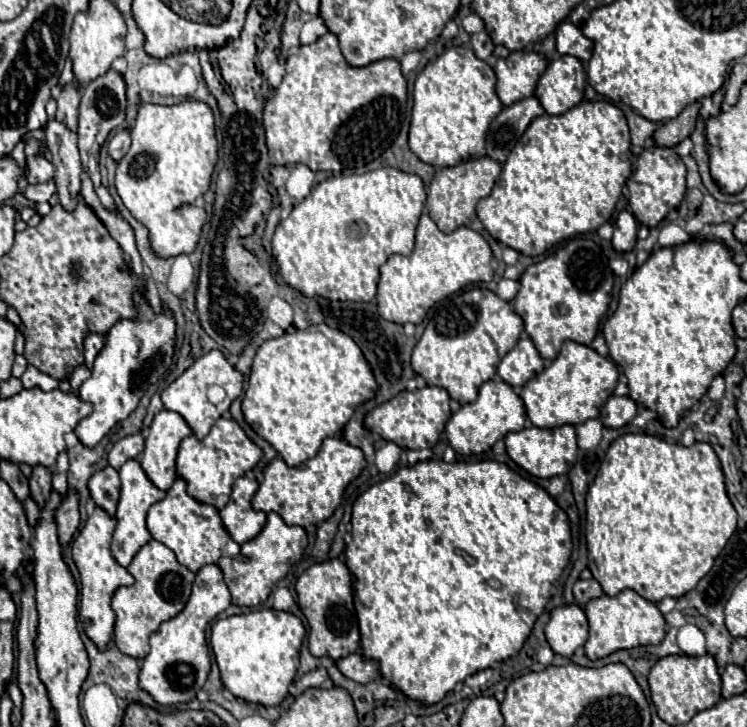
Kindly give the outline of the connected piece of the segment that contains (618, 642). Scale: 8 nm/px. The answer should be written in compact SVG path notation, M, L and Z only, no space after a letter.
M622 590L614 598L610 598L610 596L594 598L586 604L584 612L586 612L588 624L590 624L590 636L584 644L584 650L590 660L604 658L622 648L660 644L666 634L666 622L664 622L664 616L660 614L658 606L654 602L644 600L634 590Z

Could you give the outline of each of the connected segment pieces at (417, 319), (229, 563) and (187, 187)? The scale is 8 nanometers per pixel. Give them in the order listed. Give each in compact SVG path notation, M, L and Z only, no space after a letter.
M422 214L416 228L416 248L410 256L394 254L380 268L378 282L378 314L394 324L420 324L426 312L442 298L476 282L492 280L492 250L488 242L474 230L460 226L450 234L436 228L428 214Z
M270 512L264 530L254 540L244 542L240 546L240 554L246 560L236 560L236 558L218 560L218 566L224 574L224 582L232 594L232 604L248 606L248 608L262 604L268 598L268 594L272 592L274 584L288 574L288 570L294 562L300 560L306 544L308 544L308 540L306 540L304 528L288 526L288 524L284 524L284 520L278 514Z
M188 98L176 106L156 106L142 104L136 116L136 124L130 130L132 146L128 154L118 162L116 168L116 190L130 210L130 214L148 228L150 246L160 258L174 258L180 254L194 252L206 212L200 206L194 206L196 196L202 196L210 188L212 172L218 162L218 144L214 136L214 116L208 104Z

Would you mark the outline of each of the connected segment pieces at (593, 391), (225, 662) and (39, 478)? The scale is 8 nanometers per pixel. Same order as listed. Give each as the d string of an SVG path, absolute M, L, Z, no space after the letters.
M566 340L558 356L534 378L530 378L520 392L530 422L538 428L558 428L564 424L578 426L590 418L598 418L600 408L610 398L618 382L618 368L612 360L600 356L590 346Z
M266 608L214 622L210 630L210 646L220 668L224 688L240 700L262 704L266 708L278 706L286 698L288 686L296 676L304 634L306 630L300 618Z
M36 466L36 470L32 470L32 478L30 478L30 494L34 498L34 502L44 508L48 498L52 492L52 472L44 466Z

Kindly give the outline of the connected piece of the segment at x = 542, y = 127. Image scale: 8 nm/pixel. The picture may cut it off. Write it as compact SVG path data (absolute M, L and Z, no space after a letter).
M580 102L560 116L538 116L530 122L522 138L516 142L502 174L488 198L476 206L476 214L488 234L504 246L514 248L524 256L542 256L556 244L578 234L596 232L612 216L622 186L632 174L632 152L628 124L620 108L608 102Z

